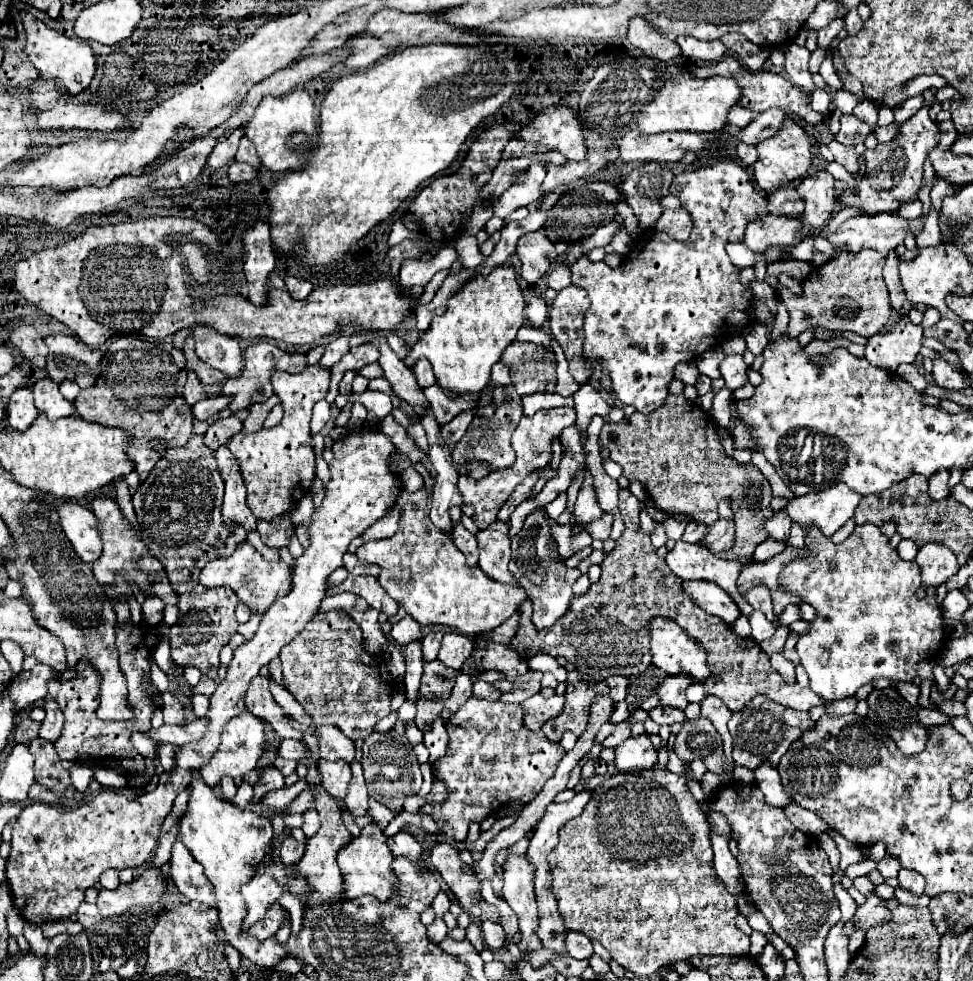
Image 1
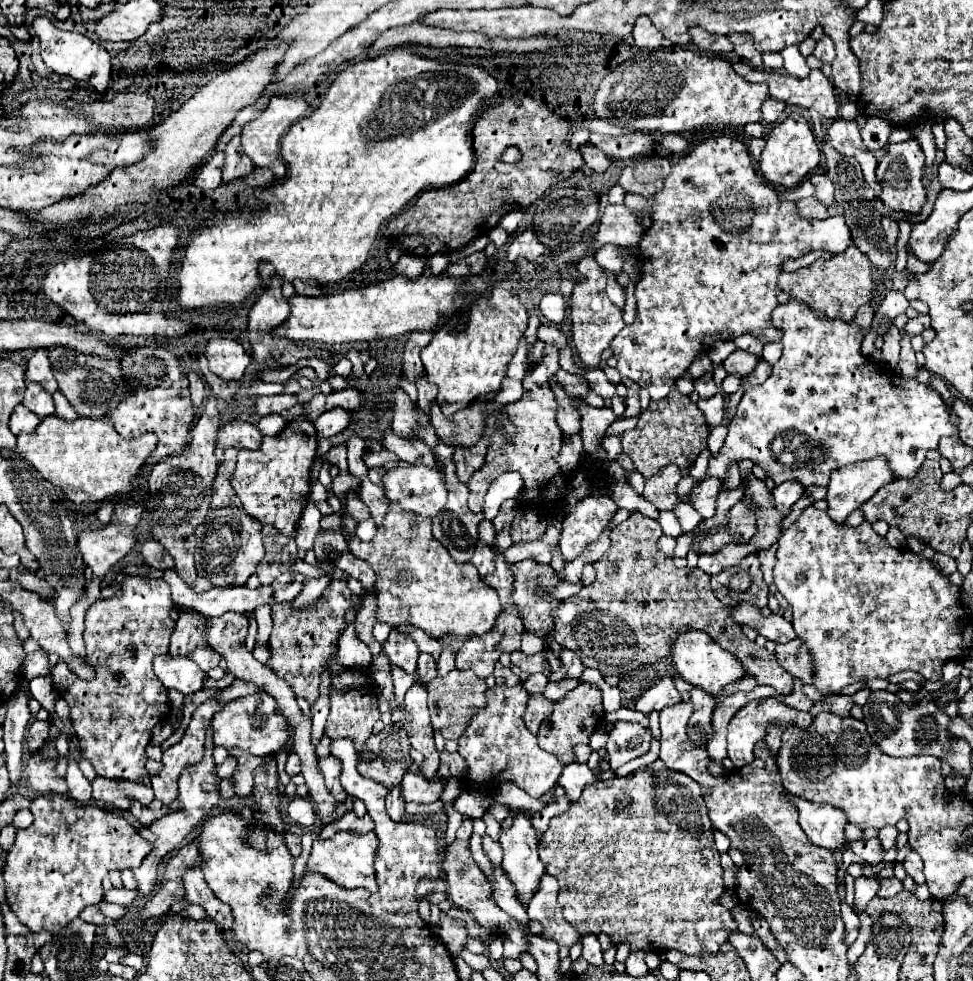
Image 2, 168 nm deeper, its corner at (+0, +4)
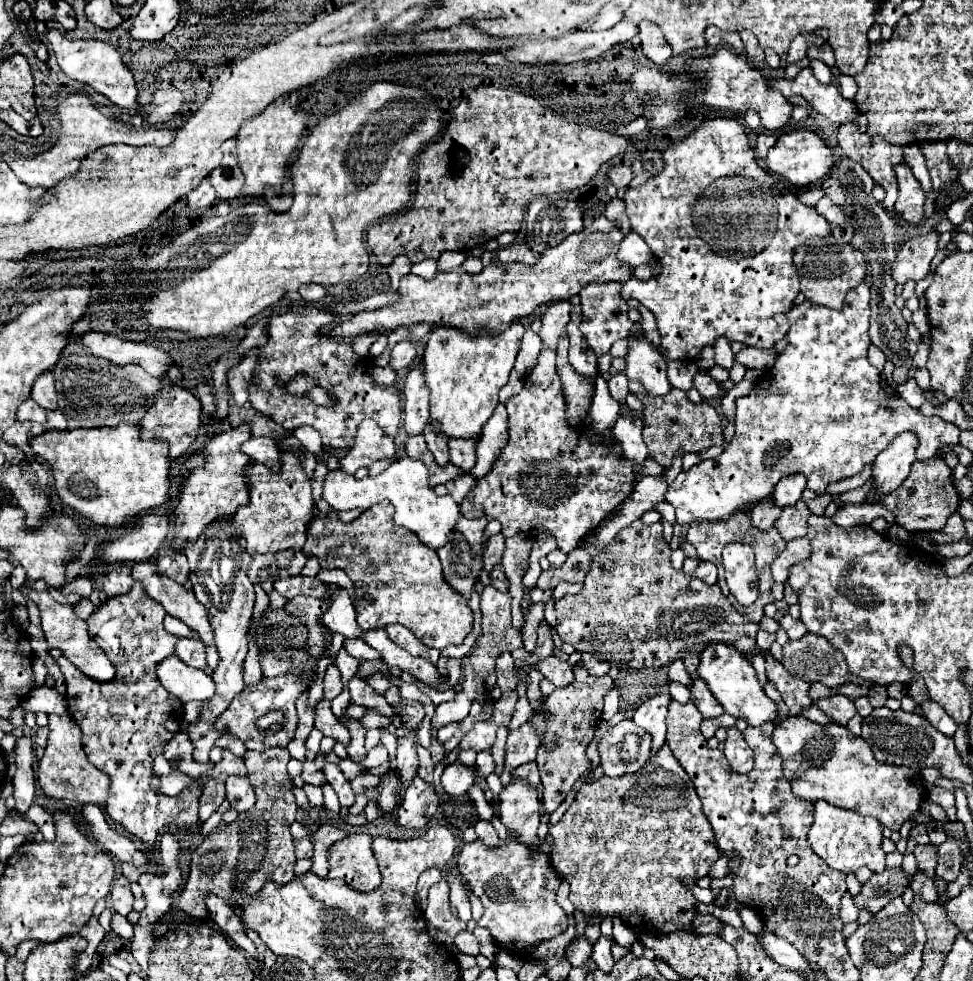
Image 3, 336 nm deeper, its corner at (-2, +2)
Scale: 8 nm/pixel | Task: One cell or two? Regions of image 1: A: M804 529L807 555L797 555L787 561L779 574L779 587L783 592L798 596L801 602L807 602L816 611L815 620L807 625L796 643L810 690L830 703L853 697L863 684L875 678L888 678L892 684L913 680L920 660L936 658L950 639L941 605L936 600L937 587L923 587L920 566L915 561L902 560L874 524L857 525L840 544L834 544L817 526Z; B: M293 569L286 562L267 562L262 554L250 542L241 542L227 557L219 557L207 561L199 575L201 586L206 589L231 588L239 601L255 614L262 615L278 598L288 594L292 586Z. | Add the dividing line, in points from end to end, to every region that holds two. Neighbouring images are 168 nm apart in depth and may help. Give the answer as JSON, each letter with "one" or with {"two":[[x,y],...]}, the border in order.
{"A":"one","B":"one"}

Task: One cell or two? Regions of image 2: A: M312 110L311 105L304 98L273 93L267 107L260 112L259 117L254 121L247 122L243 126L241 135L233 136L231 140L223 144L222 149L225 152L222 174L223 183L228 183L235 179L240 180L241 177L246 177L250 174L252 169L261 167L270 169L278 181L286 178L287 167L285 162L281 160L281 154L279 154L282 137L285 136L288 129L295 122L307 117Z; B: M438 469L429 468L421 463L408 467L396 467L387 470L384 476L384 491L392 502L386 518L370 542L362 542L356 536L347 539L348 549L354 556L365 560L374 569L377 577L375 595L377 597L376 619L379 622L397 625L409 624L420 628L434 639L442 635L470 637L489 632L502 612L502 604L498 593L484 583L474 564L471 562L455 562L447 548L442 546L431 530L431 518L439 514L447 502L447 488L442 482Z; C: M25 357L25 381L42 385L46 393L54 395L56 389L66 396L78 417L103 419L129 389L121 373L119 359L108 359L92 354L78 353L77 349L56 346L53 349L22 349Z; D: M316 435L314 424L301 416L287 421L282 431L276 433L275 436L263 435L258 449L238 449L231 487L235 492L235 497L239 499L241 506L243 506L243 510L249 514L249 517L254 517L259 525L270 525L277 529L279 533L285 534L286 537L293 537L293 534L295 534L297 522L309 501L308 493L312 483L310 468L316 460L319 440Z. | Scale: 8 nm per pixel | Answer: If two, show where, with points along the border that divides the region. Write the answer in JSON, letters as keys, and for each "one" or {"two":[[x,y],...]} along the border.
{"A":{"two":[[241,135],[240,143],[242,150],[256,167]]},"B":{"two":[[392,502],[395,500],[405,512],[419,513],[430,518]]},"C":{"two":[[48,350],[48,361],[58,388]]},"D":"one"}

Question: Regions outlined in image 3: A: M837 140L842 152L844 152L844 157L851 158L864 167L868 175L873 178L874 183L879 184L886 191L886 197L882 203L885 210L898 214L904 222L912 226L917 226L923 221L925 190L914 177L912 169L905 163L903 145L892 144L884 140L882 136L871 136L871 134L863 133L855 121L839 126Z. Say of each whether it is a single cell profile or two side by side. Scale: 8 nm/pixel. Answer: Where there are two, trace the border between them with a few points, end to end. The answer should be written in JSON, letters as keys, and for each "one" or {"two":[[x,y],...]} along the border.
{"A":{"two":[[904,163],[899,163],[894,169],[898,190],[892,208],[893,211]]}}

